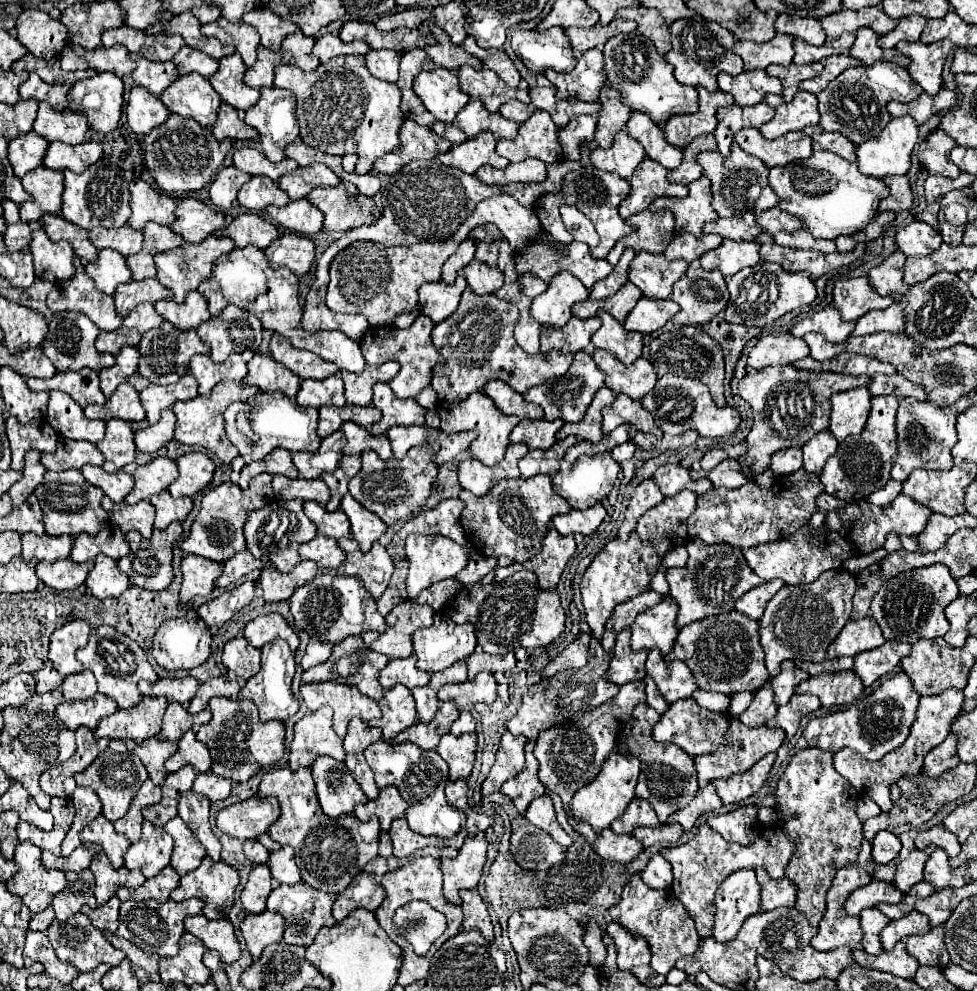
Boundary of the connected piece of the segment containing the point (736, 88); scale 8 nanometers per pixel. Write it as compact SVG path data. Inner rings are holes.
M746 70L738 76L718 74L720 90L734 96L738 106L754 106L764 100L766 94L782 94L782 84L778 78L768 76L764 70Z

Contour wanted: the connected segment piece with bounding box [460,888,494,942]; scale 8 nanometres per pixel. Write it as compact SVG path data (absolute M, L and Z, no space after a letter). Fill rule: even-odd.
M460 890L462 896L462 912L464 912L464 930L480 930L488 942L494 940L492 934L492 924L490 924L490 914L486 910L484 900L480 898L478 890Z

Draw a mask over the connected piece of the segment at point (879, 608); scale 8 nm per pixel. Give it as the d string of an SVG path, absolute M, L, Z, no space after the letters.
M932 564L928 568L916 568L902 572L890 582L884 582L880 592L874 596L870 614L882 628L882 634L886 640L898 640L898 642L918 642L920 638L938 638L944 636L950 628L944 608L958 598L958 586L956 580L950 576L948 568L942 564Z

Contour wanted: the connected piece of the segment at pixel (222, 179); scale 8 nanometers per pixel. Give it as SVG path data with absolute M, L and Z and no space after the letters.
M234 166L222 168L216 174L216 180L210 186L210 200L212 200L212 204L222 208L222 210L228 210L232 206L232 202L236 200L236 194L238 194L240 186L246 184L250 178L252 178L250 174L234 168Z

